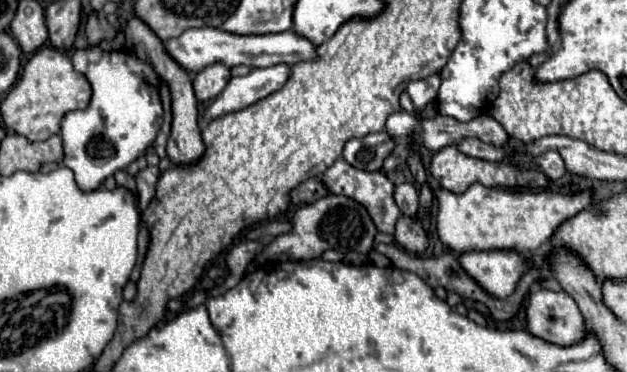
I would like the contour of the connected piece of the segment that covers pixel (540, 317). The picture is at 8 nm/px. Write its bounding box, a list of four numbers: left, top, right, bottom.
[527,290,587,346]

